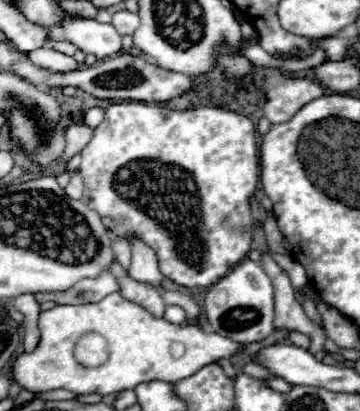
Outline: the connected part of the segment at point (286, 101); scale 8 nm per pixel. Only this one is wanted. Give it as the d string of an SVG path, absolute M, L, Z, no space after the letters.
M264 69L266 75L266 105L264 117L272 123L290 121L306 103L324 95L324 89L310 79L284 77L278 69Z

